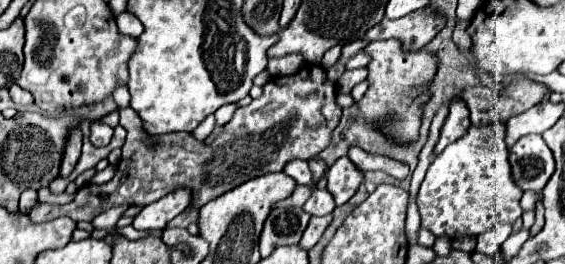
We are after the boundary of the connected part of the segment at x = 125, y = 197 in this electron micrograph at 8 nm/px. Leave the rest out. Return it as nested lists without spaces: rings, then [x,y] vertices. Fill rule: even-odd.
[[[305,65],[295,75],[273,77],[263,85],[263,89],[265,95],[261,99],[267,105],[257,111],[251,107],[237,109],[233,119],[223,127],[223,133],[209,147],[193,139],[191,133],[151,137],[131,107],[119,107],[119,125],[125,127],[127,141],[121,147],[123,155],[115,177],[105,185],[83,187],[67,205],[37,203],[29,213],[31,221],[43,223],[57,217],[71,217],[73,221],[91,222],[95,215],[113,205],[139,205],[139,201],[157,201],[179,187],[189,187],[193,191],[193,201],[189,207],[203,207],[207,201],[249,179],[283,171],[289,161],[309,161],[329,145],[331,131],[341,119],[341,107],[335,101],[335,83],[329,81],[323,67]],[[153,141],[157,143],[155,147],[151,147]]]

